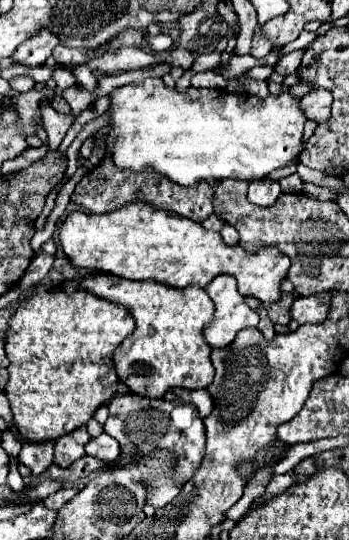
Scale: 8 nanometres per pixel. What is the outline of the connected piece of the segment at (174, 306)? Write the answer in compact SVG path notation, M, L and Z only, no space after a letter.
M107 273L81 281L65 281L63 287L69 291L77 287L89 289L103 299L127 307L135 317L135 331L117 347L113 357L117 375L129 387L129 393L163 399L167 389L205 389L211 385L211 349L203 337L203 327L211 321L215 307L203 287L189 285L187 289L171 289L155 281L131 281Z

